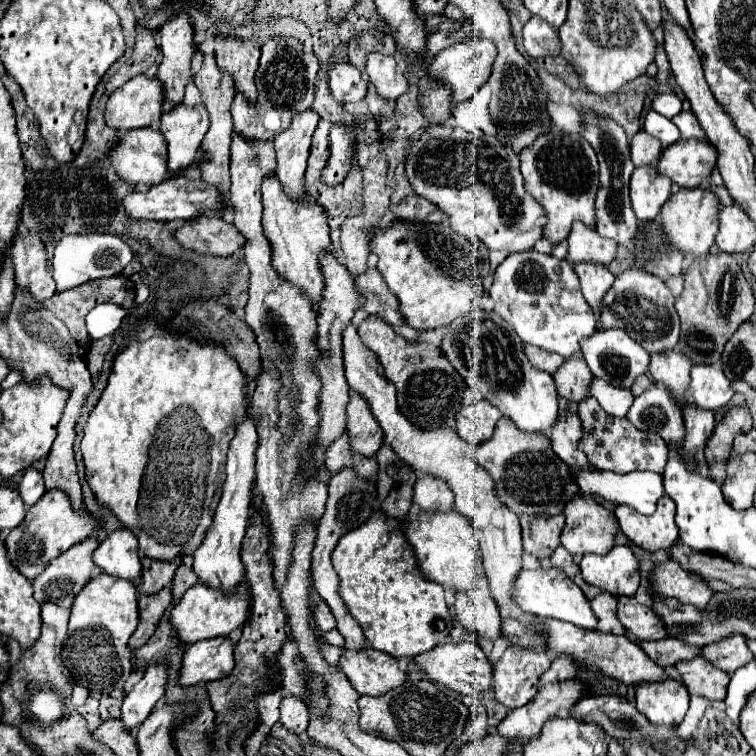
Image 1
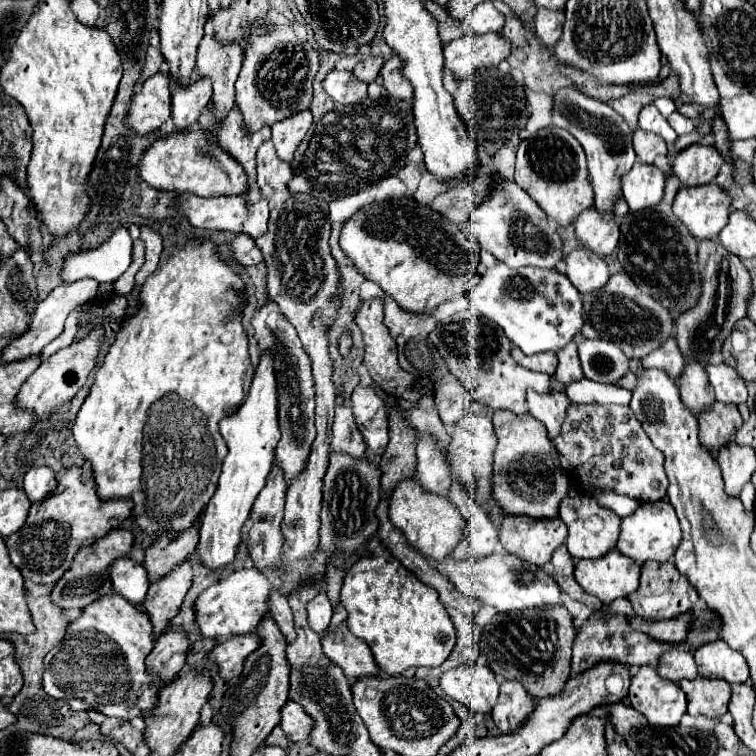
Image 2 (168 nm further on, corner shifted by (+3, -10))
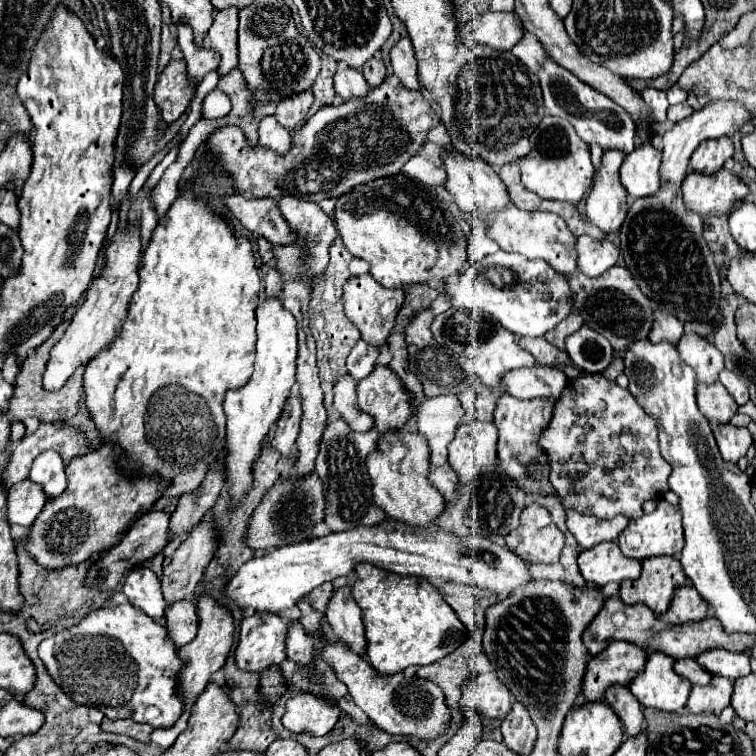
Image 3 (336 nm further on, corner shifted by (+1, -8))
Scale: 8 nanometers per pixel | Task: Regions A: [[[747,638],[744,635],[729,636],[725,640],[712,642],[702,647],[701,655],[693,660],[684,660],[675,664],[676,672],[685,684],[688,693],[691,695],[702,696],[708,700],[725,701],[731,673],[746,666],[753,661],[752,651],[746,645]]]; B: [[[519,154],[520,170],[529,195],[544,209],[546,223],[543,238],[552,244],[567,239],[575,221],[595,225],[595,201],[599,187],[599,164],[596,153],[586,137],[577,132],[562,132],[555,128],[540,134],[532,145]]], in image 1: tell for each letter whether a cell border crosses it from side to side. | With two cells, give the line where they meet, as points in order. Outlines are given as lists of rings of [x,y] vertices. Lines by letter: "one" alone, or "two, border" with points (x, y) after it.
A: two, border (700, 655), (715, 665), (729, 674)
B: one

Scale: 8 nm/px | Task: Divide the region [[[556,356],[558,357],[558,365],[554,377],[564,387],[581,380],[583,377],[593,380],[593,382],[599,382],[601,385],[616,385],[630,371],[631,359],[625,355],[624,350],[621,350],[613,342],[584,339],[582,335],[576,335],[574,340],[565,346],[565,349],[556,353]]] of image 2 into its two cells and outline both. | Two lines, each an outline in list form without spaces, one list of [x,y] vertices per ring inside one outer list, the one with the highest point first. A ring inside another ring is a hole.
[[[576,335],[565,349],[556,353],[558,365],[554,377],[561,386],[567,387],[584,377],[578,357],[578,341],[582,339],[582,335]]]
[[[583,338],[578,341],[578,357],[584,377],[593,382],[599,382],[601,385],[616,385],[630,371],[631,359],[613,342]]]

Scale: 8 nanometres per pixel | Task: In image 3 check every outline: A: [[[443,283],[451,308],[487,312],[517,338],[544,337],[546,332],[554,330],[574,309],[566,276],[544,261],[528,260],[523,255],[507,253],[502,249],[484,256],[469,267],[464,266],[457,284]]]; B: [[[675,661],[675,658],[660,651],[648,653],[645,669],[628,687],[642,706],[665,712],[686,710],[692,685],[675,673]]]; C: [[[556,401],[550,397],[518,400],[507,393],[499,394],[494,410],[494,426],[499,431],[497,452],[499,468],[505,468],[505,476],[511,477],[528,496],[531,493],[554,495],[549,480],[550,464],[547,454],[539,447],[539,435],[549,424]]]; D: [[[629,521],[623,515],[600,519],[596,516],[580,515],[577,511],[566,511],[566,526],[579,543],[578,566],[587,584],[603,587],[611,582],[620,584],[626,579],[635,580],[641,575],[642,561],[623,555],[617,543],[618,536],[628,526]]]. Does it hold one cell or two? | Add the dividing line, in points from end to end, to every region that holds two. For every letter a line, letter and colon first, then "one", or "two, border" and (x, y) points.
A: one
B: one
C: one
D: two, border (616, 542), (603, 541), (580, 551)

